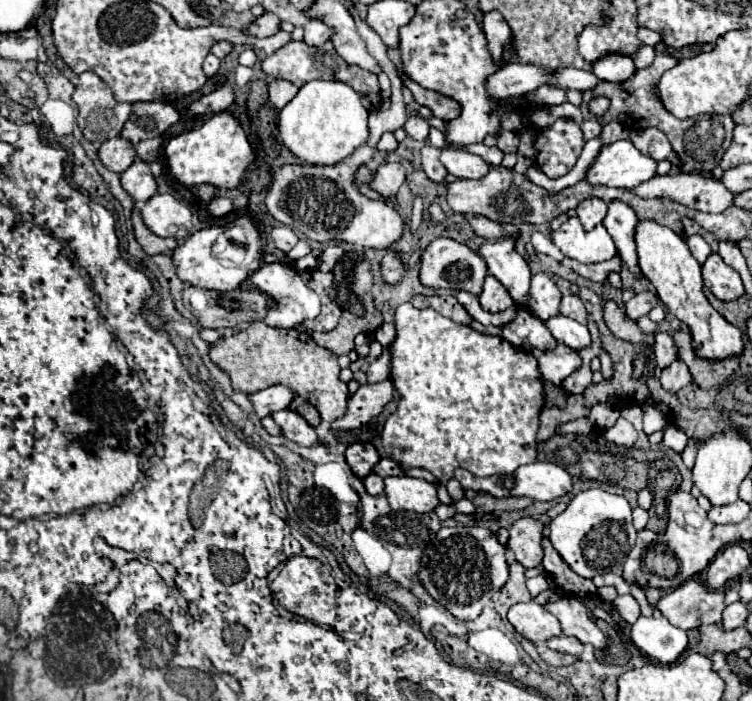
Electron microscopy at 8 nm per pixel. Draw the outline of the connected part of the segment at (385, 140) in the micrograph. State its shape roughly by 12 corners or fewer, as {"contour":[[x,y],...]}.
{"contour":[[385,132],[377,144],[381,152],[393,152],[399,146],[393,132]]}

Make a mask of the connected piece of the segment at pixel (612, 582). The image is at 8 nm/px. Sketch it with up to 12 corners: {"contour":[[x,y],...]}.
{"contour":[[611,572],[593,578],[595,586],[613,586],[617,594],[629,594],[623,576]]}

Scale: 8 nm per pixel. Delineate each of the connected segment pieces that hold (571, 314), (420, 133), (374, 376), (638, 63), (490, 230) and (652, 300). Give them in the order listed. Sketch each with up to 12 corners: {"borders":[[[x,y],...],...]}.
{"borders":[[[563,296],[561,314],[587,324],[587,312],[579,296]],[[419,116],[407,118],[403,130],[413,140],[427,140],[429,122]],[[389,352],[369,364],[367,382],[383,382],[391,374]],[[639,46],[635,68],[647,68],[655,58],[651,46]],[[483,216],[469,218],[475,234],[485,240],[505,236],[501,224]],[[635,294],[625,304],[625,314],[637,322],[647,316],[657,296]]]}

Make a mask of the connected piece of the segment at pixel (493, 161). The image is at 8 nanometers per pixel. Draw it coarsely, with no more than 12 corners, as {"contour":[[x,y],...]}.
{"contour":[[483,143],[466,146],[471,154],[481,156],[489,166],[499,166],[503,152]]}

